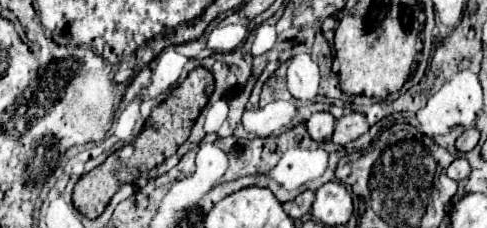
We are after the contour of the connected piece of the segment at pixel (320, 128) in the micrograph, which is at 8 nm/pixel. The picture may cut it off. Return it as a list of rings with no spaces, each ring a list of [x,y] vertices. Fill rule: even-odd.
[[[315,112],[309,120],[307,120],[307,132],[311,134],[311,138],[315,142],[325,142],[331,140],[335,130],[335,118],[329,112]]]

